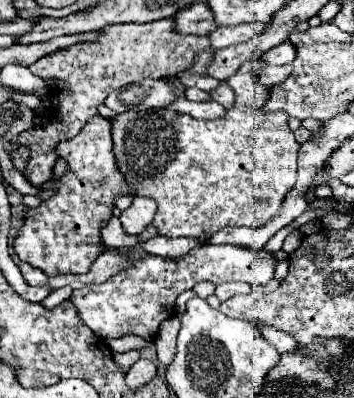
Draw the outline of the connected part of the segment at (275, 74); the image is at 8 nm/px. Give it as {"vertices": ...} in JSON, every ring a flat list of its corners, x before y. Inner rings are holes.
{"vertices":[[266,65,254,71,254,79,266,87,272,87,282,79,286,79,288,73,290,73,290,65]]}

